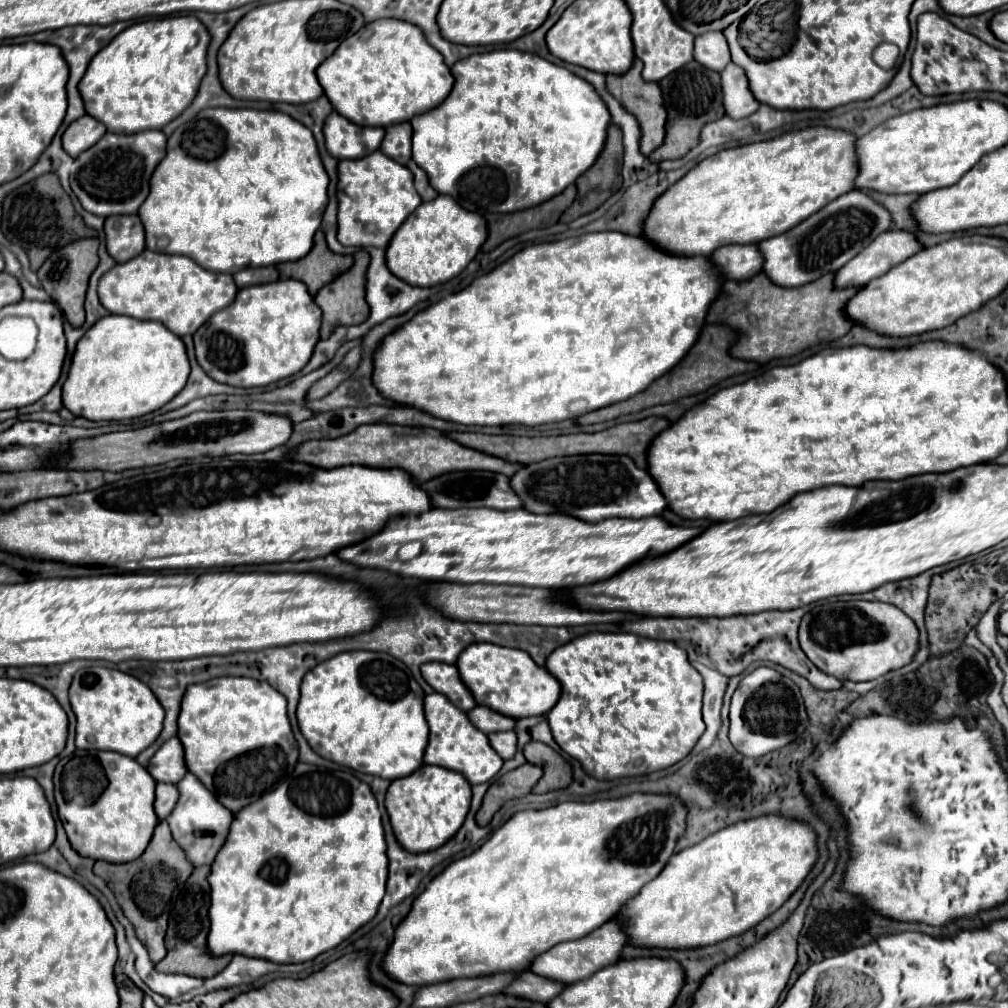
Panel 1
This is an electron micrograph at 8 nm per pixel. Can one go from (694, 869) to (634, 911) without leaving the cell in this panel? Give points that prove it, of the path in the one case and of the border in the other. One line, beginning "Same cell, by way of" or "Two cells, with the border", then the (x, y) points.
Same cell, by way of (692, 869)

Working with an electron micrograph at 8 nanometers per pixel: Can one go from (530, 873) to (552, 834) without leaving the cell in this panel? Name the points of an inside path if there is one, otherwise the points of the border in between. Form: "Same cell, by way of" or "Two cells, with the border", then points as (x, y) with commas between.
Same cell, by way of (546, 854)

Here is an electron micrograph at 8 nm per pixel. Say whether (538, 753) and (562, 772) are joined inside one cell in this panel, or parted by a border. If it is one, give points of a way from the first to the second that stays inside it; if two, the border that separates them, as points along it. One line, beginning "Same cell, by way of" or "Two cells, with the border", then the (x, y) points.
Same cell, by way of (551, 759)

